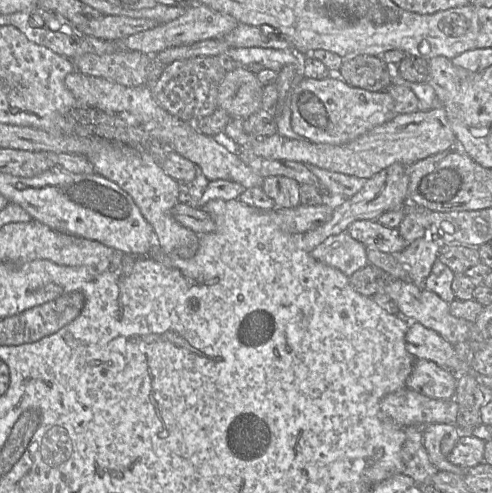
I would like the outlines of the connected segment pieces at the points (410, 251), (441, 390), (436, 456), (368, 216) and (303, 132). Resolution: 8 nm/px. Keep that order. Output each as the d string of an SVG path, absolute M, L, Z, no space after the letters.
M431 237L417 239L407 245L400 253L393 255L402 264L407 272L408 279L417 284L423 285L438 260L441 246Z
M415 359L406 387L435 399L454 399L457 374L426 359Z
M431 423L423 427L423 443L430 461L439 471L449 471L463 477L467 468L454 465L448 456L463 434L454 424Z
M396 163L383 169L373 177L366 180L363 188L347 200L334 202L334 212L326 224L298 236L298 246L306 252L311 252L315 247L324 242L328 237L339 235L358 220L377 220L382 214L396 209L401 209L408 202L409 178L403 164Z
M338 75L323 79L302 77L292 89L291 125L294 132L318 144L343 145L389 121L395 113L394 100L387 91L371 92L353 87Z

